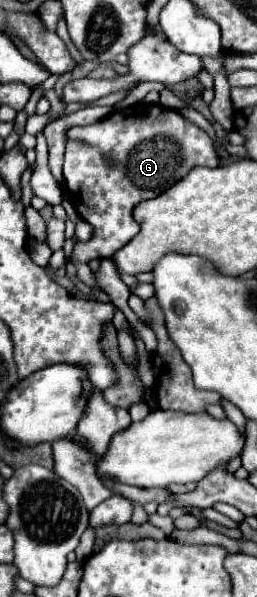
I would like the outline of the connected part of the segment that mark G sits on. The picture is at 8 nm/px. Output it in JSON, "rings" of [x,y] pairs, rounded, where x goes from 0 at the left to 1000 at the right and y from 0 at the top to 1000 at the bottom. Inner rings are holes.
{"rings":[[[553,171],[482,184],[444,184],[374,208],[272,214],[249,302],[265,322],[280,322],[272,335],[288,348],[319,369],[366,382],[366,395],[342,405],[304,405],[280,429],[311,439],[436,432],[545,389],[537,372],[514,362],[537,338],[646,322],[755,278],[848,275],[825,231],[786,214],[708,198],[685,184],[615,174],[576,178]],[[428,268],[451,275],[436,278]]]}

